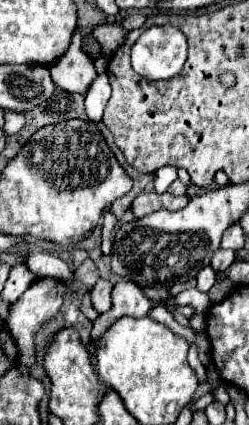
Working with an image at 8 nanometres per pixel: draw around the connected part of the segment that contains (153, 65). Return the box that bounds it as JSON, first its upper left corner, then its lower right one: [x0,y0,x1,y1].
[131,24,187,80]

